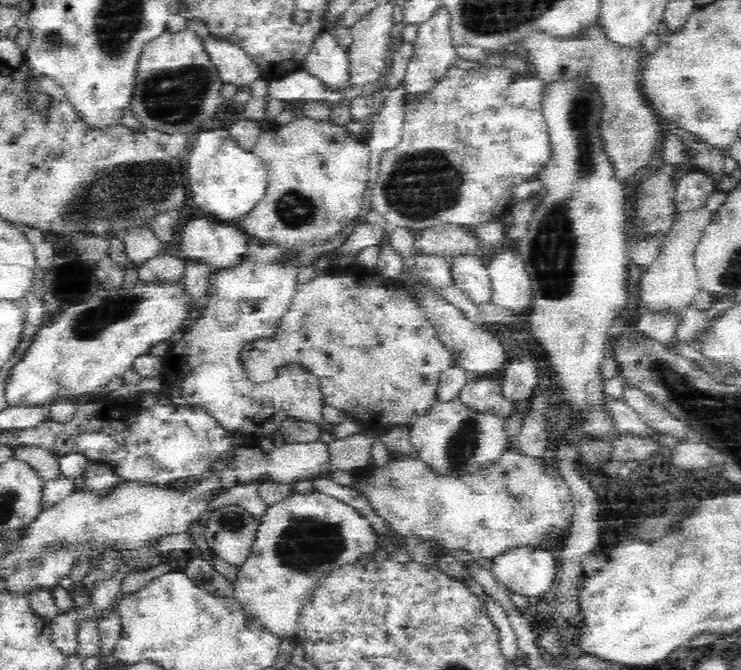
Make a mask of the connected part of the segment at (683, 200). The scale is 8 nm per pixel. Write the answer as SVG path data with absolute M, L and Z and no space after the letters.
M692 168L676 183L677 212L686 212L706 204L710 194L717 189L717 179L707 171Z

